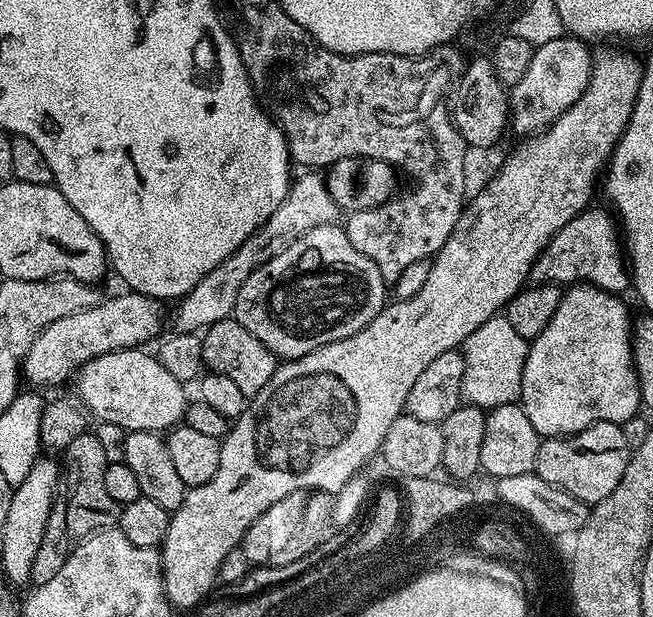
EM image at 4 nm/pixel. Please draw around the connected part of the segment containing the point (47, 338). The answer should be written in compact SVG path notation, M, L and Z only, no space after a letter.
M124 290L121 296L101 299L98 306L90 310L78 310L78 314L66 314L58 322L50 322L34 338L22 365L22 376L29 385L60 384L64 379L75 377L78 369L86 362L102 354L117 352L123 348L138 348L147 345L147 340L157 339L160 322L161 301Z

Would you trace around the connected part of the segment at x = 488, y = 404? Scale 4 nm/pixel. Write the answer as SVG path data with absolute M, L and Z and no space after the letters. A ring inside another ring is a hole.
M497 314L482 322L470 338L466 338L462 345L462 355L464 358L464 373L462 374L461 397L467 403L473 404L475 408L489 409L497 408L503 404L515 404L519 401L522 390L522 370L526 366L526 354L528 353L529 341L522 338L522 334L517 334L514 326L510 326L507 315Z

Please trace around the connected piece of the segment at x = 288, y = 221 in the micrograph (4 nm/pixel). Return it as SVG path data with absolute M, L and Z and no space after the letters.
M316 170L303 171L302 175L299 173L289 185L281 206L274 210L268 221L258 230L254 230L254 234L250 234L250 238L246 238L246 242L242 242L242 246L238 246L238 250L234 250L230 258L226 258L226 262L214 266L214 270L210 270L210 274L206 274L206 278L202 278L202 282L194 286L194 290L180 297L175 305L175 331L199 333L214 322L229 319L236 311L238 290L242 290L242 282L246 282L246 278L250 278L250 274L254 274L258 266L270 262L274 254L280 253L302 234L316 226L333 223L339 214L340 209L328 195L325 177Z

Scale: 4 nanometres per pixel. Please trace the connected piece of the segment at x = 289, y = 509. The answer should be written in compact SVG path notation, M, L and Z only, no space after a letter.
M295 492L286 494L280 502L274 502L244 535L240 548L246 554L249 565L260 568L288 568L308 556L320 544L324 527L332 524L333 493Z

